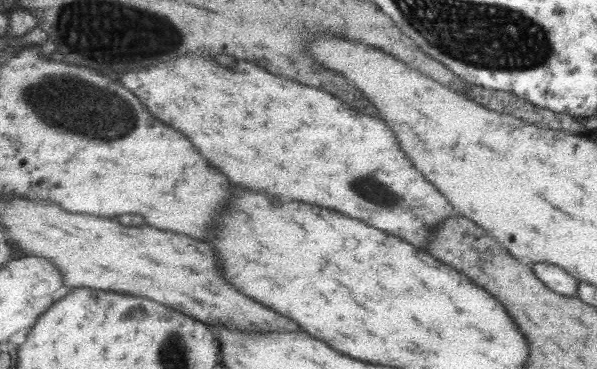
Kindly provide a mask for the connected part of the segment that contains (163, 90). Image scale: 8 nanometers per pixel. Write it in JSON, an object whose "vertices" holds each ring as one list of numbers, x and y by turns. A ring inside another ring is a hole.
{"vertices":[[190,57,134,71,120,83,142,99,144,105,152,107,160,121,188,135,212,165,218,169,228,167,228,177,234,183,256,189,256,193,262,191,282,201,304,201,348,213,348,217,404,237,404,241,412,241,416,247,425,247,440,221,454,215,452,205,412,167,386,121,362,115,322,89,282,79,246,61,240,61,234,69,224,69,216,61]]}

